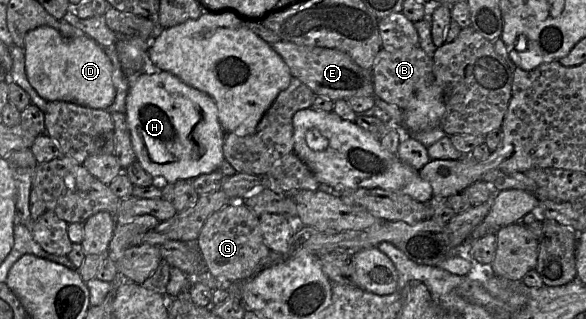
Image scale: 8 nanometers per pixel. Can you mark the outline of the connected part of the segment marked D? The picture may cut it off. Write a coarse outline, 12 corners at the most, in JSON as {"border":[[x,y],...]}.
{"border":[[26,33],[27,79],[47,102],[103,110],[112,62],[89,36]]}

